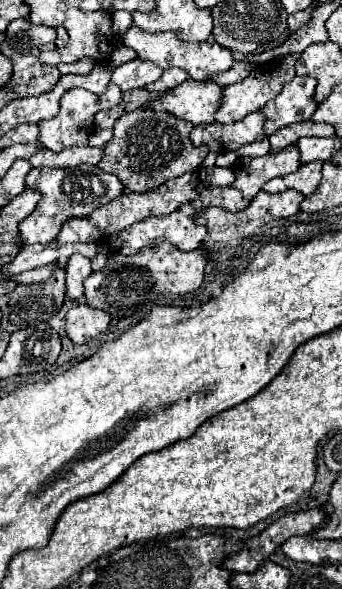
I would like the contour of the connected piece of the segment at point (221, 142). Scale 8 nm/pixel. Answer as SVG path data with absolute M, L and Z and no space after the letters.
M260 111L250 113L248 117L244 117L244 121L238 121L232 125L222 125L222 123L196 125L190 135L194 145L206 143L212 151L218 151L218 153L236 151L238 147L260 141L264 137L266 137L264 115Z

